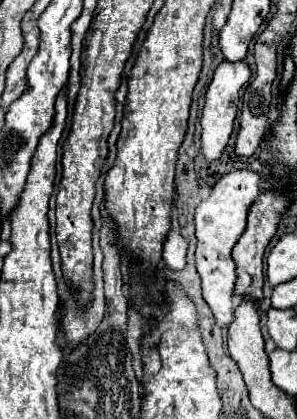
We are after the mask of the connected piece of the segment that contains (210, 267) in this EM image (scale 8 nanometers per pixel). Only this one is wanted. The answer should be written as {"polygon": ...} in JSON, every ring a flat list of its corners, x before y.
{"polygon":[[239,169,223,175,211,195,197,205,195,211,195,237,197,237,197,273,203,283,203,297,211,307,219,325,233,321,233,287,235,287,235,261,231,257,233,245,245,231,247,213,259,195,261,175,251,169]]}

